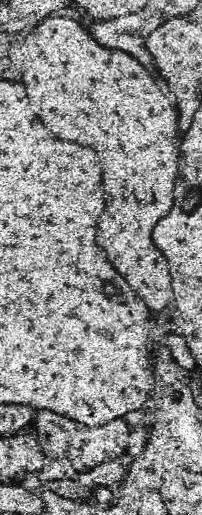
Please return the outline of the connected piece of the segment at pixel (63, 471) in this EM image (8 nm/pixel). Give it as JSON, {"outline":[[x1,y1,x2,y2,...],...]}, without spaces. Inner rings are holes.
{"outline":[[66,458,54,460,48,466,42,466,42,476,44,478,50,478,50,480,62,480,62,478,78,480,78,474,72,470,70,460,66,460]]}

